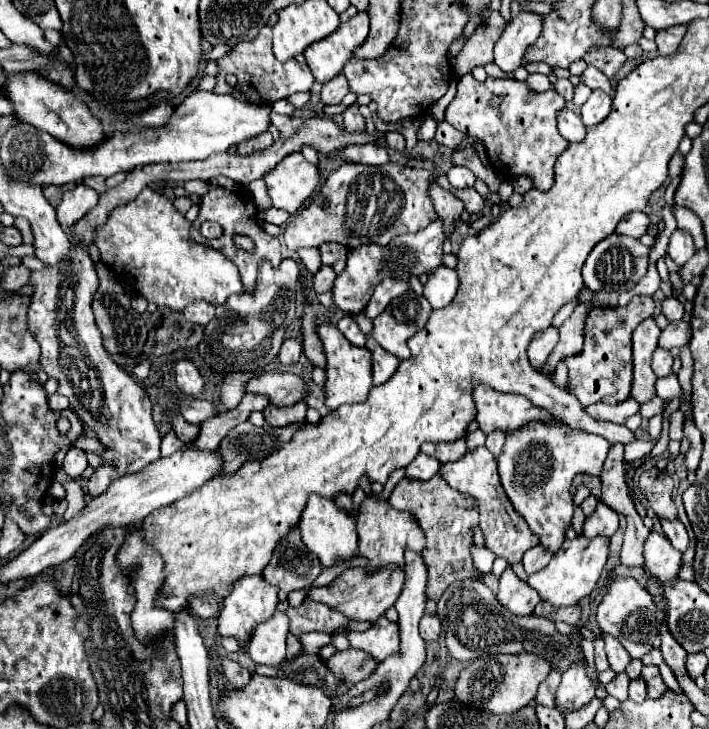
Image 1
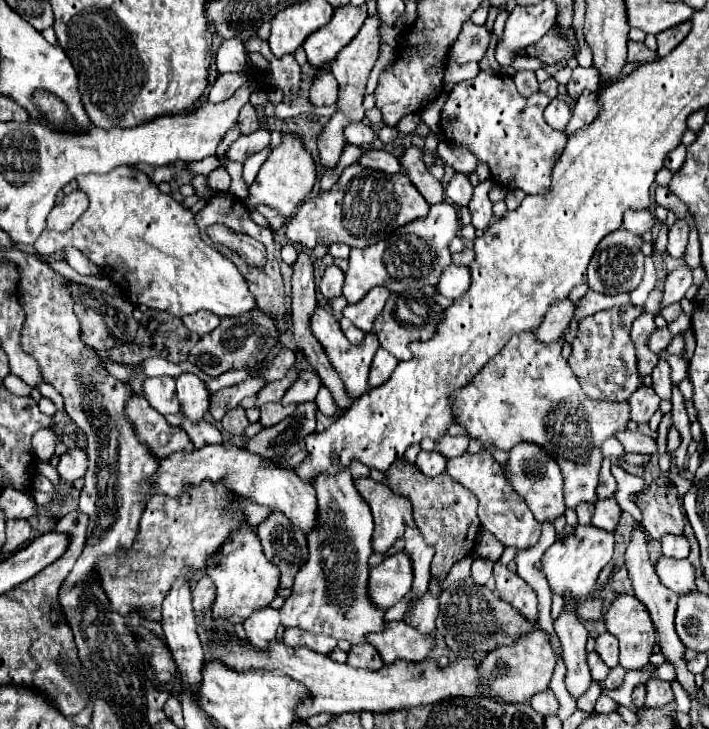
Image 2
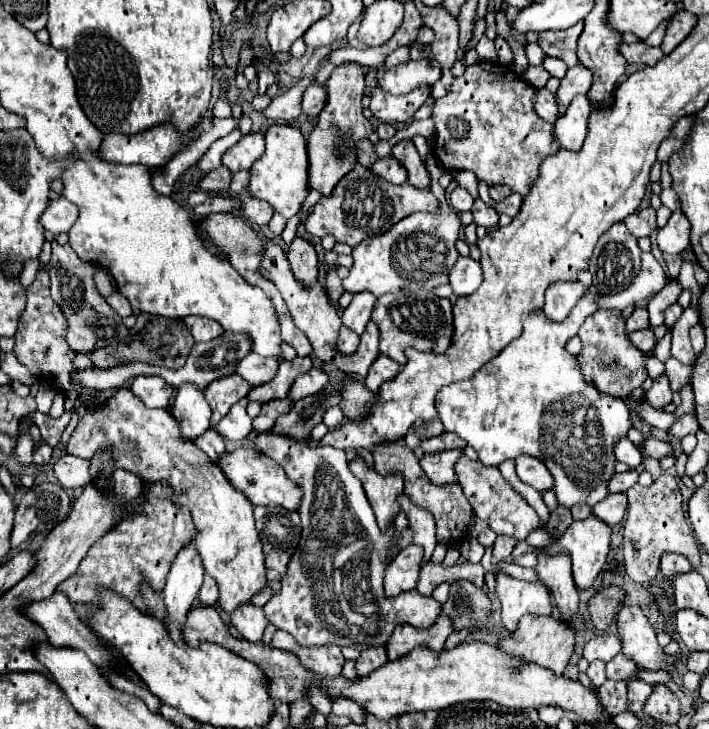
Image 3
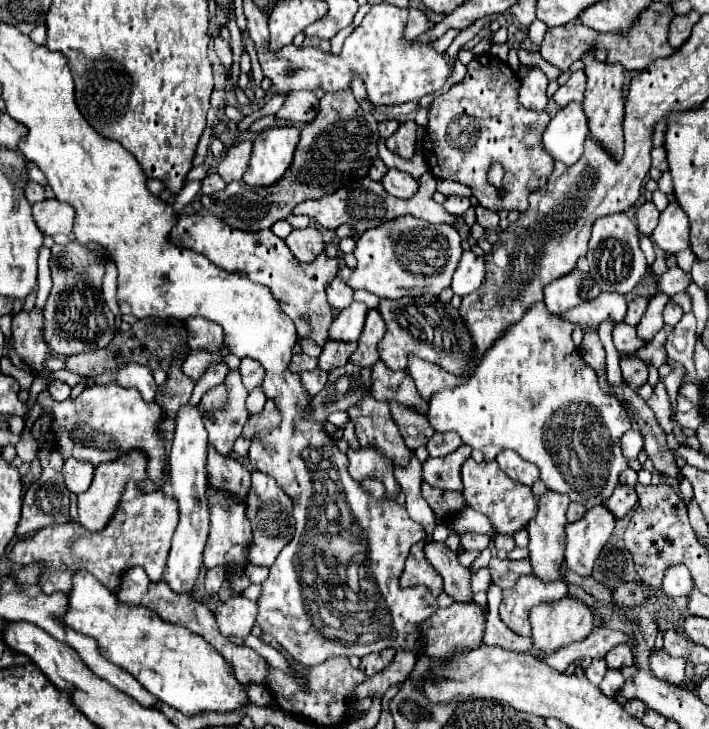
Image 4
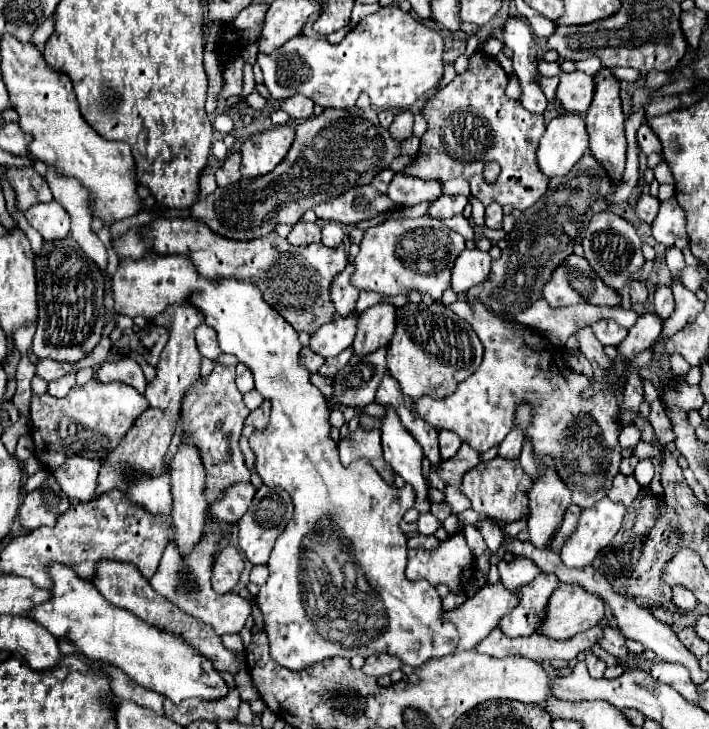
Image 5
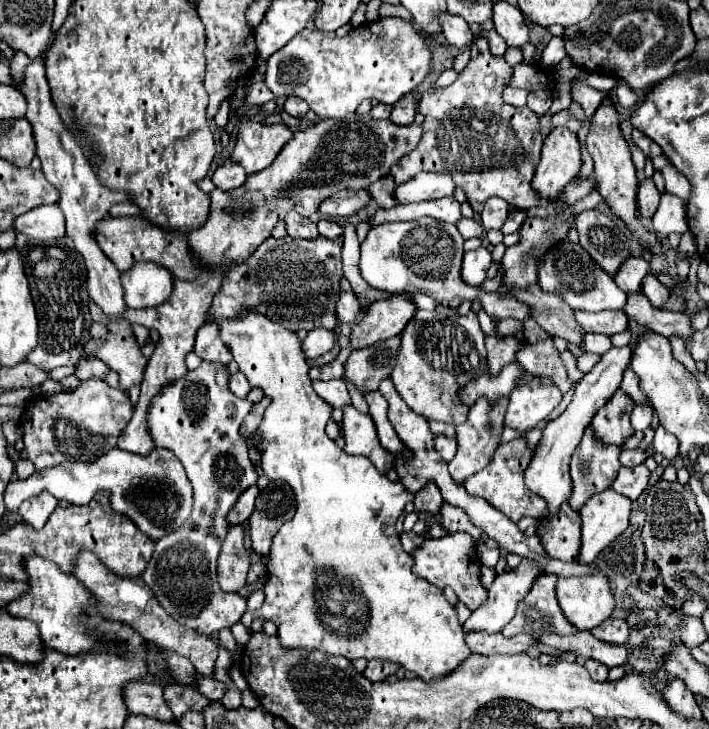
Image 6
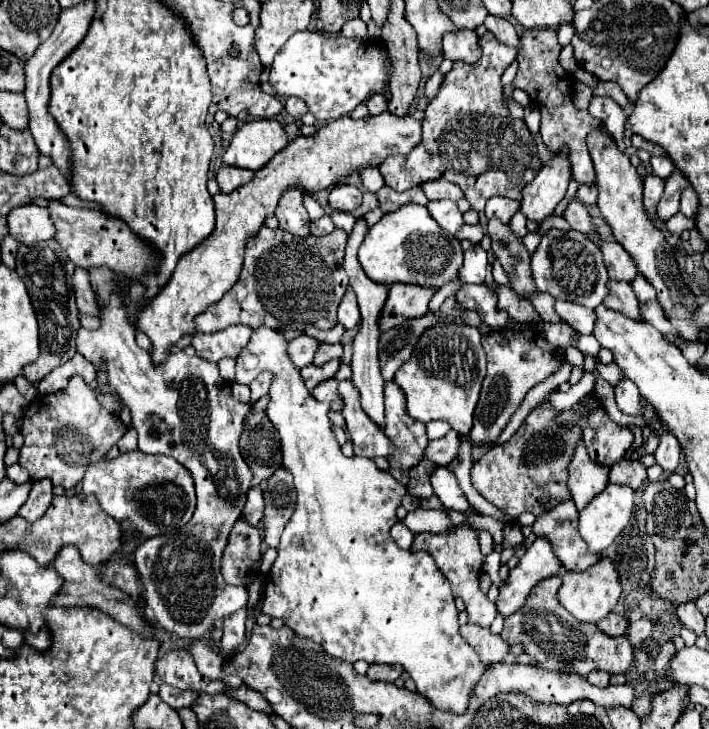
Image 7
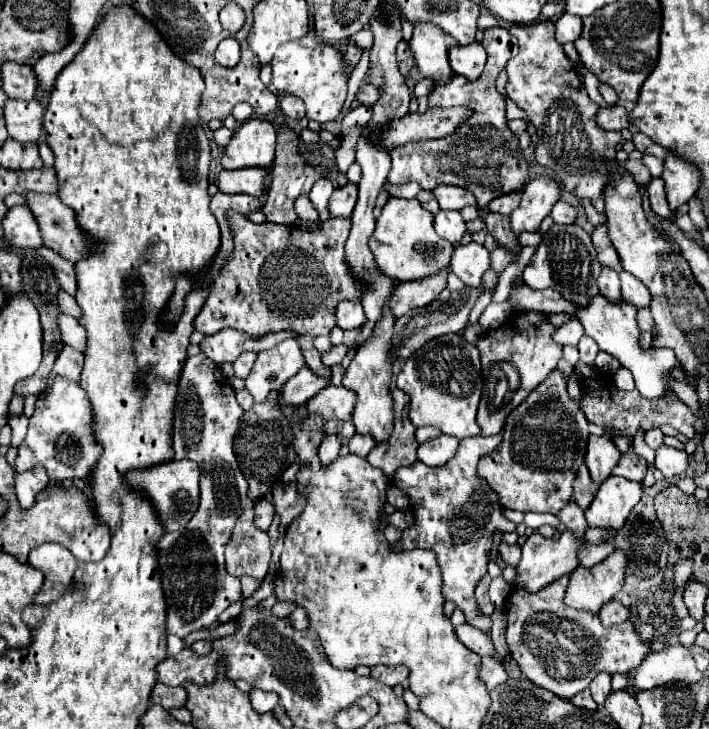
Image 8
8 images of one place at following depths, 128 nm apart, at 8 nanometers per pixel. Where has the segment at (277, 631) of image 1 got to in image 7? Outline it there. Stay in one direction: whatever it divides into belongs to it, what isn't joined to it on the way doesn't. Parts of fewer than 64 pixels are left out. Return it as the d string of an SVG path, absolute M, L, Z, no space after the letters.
M104 266L88 268L88 272L92 290L104 300L104 306L100 310L102 326L98 330L84 330L84 328L80 330L76 338L78 352L92 364L106 366L112 392L132 412L132 426L138 432L138 450L146 454L174 456L182 466L188 468L196 484L196 510L186 528L176 536L148 538L134 552L134 566L144 590L144 600L148 608L154 610L154 618L164 630L188 642L194 642L210 632L216 618L228 618L230 614L234 614L240 608L246 608L248 604L248 590L244 586L230 586L224 582L220 574L220 560L224 546L228 542L228 534L234 522L240 518L240 512L246 502L246 492L252 480L252 472L248 470L248 464L244 462L238 448L240 434L244 430L244 418L250 412L250 404L234 400L230 392L230 382L226 382L218 374L218 366L202 360L200 356L188 356L184 352L176 352L164 364L154 364L150 352L142 350L136 344L136 326L128 318L128 312L120 302L116 286L110 286L118 278L116 272Z

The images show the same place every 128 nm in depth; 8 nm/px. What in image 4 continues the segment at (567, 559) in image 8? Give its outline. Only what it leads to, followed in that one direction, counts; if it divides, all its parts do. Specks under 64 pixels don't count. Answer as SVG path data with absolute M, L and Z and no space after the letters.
M476 602L472 604L452 604L450 608L438 608L428 622L420 624L420 636L422 636L422 654L434 656L434 658L448 658L454 654L454 650L472 650L482 642L484 634L484 622L486 614L480 610Z

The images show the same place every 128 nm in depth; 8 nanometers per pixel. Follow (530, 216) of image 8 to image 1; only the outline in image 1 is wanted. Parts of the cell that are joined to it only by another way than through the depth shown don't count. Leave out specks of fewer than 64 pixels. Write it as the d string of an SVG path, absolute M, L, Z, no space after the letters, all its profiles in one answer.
M594 90L592 96L582 106L582 120L586 126L600 124L612 110L612 96L604 94L602 90Z

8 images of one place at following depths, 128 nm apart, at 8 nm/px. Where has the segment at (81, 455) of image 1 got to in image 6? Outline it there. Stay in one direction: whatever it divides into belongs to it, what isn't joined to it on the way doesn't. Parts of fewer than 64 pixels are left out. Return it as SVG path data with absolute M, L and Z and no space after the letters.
M112 448L108 454L88 464L62 462L60 466L34 472L26 480L12 480L4 496L6 508L14 512L24 500L44 490L54 494L58 500L66 500L70 504L88 504L96 492L108 490L112 494L112 508L132 518L134 524L154 540L162 538L164 534L170 534L172 530L178 530L192 510L192 486L188 482L188 476L176 454L164 448L156 448L150 456L138 456L120 448Z

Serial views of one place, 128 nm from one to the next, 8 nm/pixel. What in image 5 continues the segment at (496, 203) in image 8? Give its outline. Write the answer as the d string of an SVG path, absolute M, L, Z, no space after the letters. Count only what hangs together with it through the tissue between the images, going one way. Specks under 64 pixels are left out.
M492 202L488 208L486 208L486 226L488 228L500 228L502 226L502 206L498 206L496 202Z

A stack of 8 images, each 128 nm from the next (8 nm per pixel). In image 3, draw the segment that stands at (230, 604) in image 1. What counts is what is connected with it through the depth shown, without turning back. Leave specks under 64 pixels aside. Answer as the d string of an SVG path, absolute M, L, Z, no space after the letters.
M120 388L92 412L86 412L72 432L66 450L80 458L92 458L96 450L112 448L116 464L138 474L144 482L166 480L174 490L174 502L190 508L196 528L200 530L194 546L202 556L206 572L218 582L218 606L232 614L244 602L266 588L266 566L262 542L254 526L254 514L248 498L232 488L222 470L208 462L206 454L192 442L180 438L180 426L168 410L150 410L130 390Z

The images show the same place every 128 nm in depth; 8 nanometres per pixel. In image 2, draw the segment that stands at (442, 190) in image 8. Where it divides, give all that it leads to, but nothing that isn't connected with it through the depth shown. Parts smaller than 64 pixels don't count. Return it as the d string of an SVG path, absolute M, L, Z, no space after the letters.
M370 148L370 152L362 152L358 164L366 166L366 168L388 172L388 174L396 174L402 170L398 158L394 158L390 152L380 150L380 148Z

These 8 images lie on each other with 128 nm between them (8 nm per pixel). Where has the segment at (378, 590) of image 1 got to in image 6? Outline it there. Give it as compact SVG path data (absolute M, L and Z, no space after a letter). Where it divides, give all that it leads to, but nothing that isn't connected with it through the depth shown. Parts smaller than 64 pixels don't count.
M450 534L444 538L426 538L424 546L418 546L412 552L414 566L412 572L430 584L438 588L450 586L458 600L466 604L470 610L476 610L486 600L486 588L480 584L478 572L480 572L480 560L474 548L474 540L468 538L468 534Z

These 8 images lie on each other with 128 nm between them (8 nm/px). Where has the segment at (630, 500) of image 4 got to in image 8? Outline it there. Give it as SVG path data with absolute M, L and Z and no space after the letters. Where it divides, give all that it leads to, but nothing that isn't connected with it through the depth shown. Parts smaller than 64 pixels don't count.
M630 448L630 450L620 458L620 462L618 462L618 466L614 468L612 474L624 476L624 478L634 480L634 482L642 482L644 476L646 476L646 468L648 468L646 460L640 458L640 456L636 456L634 448Z

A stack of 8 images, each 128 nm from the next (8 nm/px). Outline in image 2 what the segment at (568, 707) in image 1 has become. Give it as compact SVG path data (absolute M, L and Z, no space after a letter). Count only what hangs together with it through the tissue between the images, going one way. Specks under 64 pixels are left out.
M570 608L562 610L560 618L554 622L554 628L564 650L566 688L574 698L580 698L592 684L590 668L586 664L586 640L590 634Z

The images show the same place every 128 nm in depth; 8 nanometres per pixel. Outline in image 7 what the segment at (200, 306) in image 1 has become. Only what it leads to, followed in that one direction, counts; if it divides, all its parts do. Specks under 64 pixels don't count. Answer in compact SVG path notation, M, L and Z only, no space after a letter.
M228 326L226 330L202 334L198 332L192 340L196 354L208 362L220 362L222 358L236 358L250 340L248 326Z

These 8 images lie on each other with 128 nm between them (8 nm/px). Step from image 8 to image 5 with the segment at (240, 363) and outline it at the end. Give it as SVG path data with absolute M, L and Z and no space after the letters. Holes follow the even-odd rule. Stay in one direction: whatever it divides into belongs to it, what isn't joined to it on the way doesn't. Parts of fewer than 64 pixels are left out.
M148 252L144 258L124 258L112 278L112 292L116 302L116 312L126 314L130 318L144 316L154 318L172 304L190 304L202 312L204 322L216 330L218 344L224 354L232 354L238 362L246 364L256 380L256 390L272 402L270 424L266 430L254 430L250 436L250 448L256 454L256 472L260 474L262 482L270 488L284 488L292 502L294 502L294 518L288 522L284 534L276 540L272 556L268 560L270 578L256 596L256 606L264 618L264 632L270 640L270 654L276 662L286 668L302 670L308 666L318 664L320 660L344 656L352 658L356 654L368 658L370 654L392 654L398 656L404 664L416 668L422 666L430 658L440 658L452 654L458 644L456 626L442 620L442 602L432 588L432 584L424 580L410 582L404 576L406 568L406 542L408 536L400 530L400 520L408 508L414 506L414 490L412 486L394 488L388 486L380 474L372 468L370 462L356 460L350 466L342 466L338 458L338 444L330 438L330 410L326 406L326 398L312 386L310 372L300 364L300 342L298 332L272 308L264 302L258 286L232 280L232 278L218 278L206 280L198 274L196 266L192 266L190 258L176 256L176 254L154 254ZM336 530L348 536L354 542L354 558L364 570L372 588L366 590L364 596L356 596L356 608L344 602L344 596L338 594L338 588L332 584L332 576L326 570L324 562L318 560L318 538L334 538ZM348 614L354 616L356 622L344 622Z

